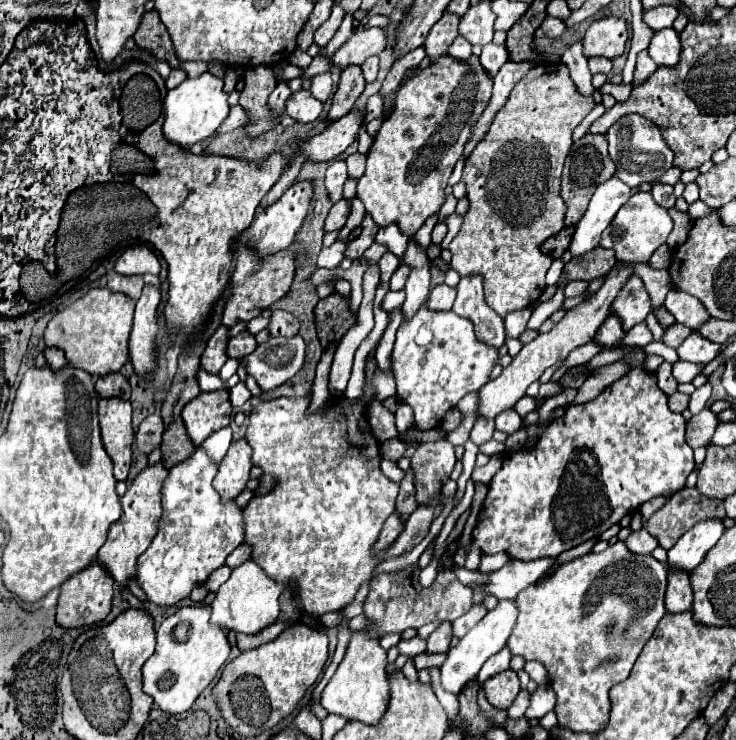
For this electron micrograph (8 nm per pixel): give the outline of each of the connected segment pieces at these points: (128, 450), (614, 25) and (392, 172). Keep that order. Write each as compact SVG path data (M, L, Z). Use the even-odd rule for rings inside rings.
M116 397L100 399L98 417L104 449L114 461L114 477L118 481L124 481L132 463L132 407L128 401Z
M604 17L600 21L594 21L586 35L584 35L584 55L586 57L608 57L614 59L624 53L628 33L626 33L626 21L618 17Z
M450 55L426 69L412 69L412 75L404 79L392 111L374 137L366 171L358 181L358 197L380 227L396 223L410 237L442 207L448 177L462 157L476 121L488 107L492 85L492 77L476 57L458 61Z

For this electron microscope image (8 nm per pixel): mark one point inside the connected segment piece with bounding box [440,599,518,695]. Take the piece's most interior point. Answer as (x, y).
(464, 661)

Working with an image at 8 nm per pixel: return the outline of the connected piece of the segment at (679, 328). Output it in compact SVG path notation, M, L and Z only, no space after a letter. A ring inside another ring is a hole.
M674 323L674 325L670 325L670 327L664 331L664 335L662 335L662 343L668 345L668 347L674 347L674 349L676 349L676 347L690 335L690 331L692 331L692 329L688 329L688 327L680 325L680 323Z

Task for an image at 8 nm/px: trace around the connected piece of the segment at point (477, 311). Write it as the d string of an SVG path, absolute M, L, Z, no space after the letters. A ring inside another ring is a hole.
M480 275L460 277L454 311L474 323L476 335L480 341L484 341L492 347L504 345L504 339L506 339L504 321L486 305Z

